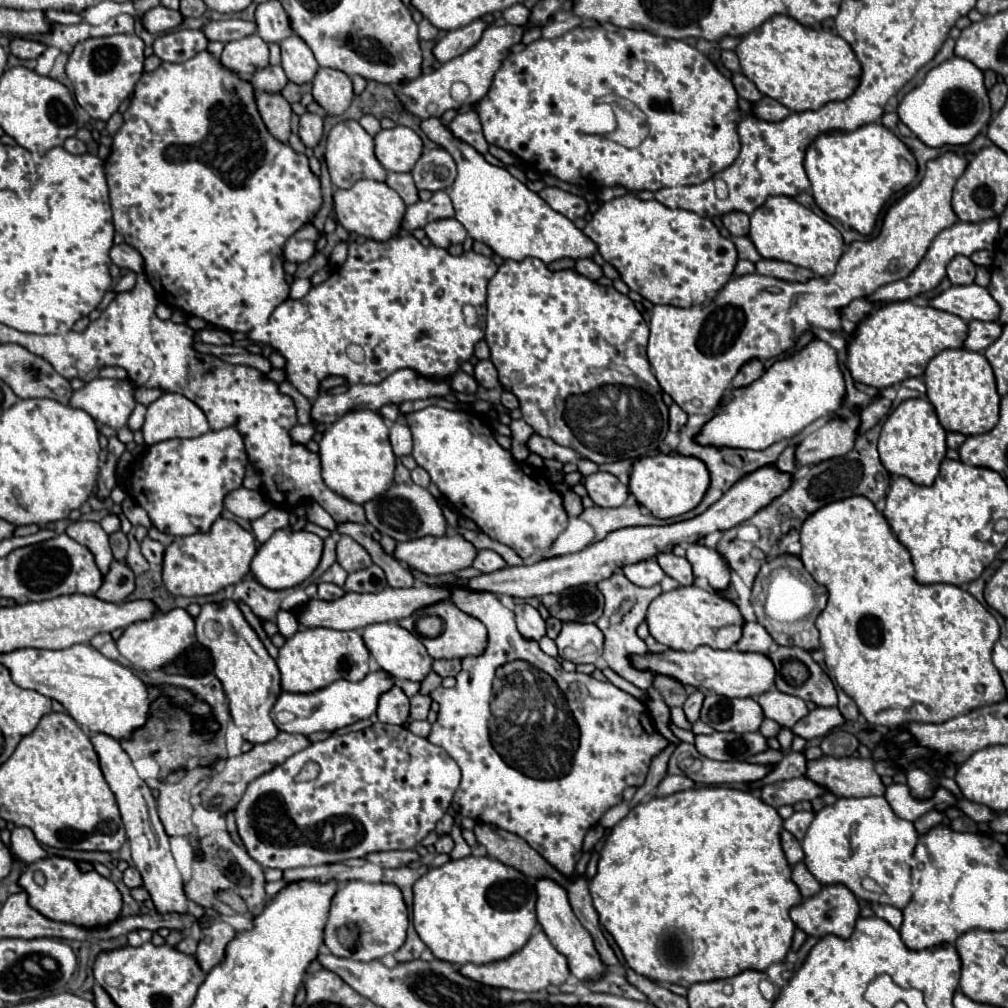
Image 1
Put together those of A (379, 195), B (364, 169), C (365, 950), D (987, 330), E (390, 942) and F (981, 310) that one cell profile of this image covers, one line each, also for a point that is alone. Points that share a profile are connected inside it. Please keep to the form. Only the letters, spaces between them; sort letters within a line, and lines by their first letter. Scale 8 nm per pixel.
A
B
C E
D
F

